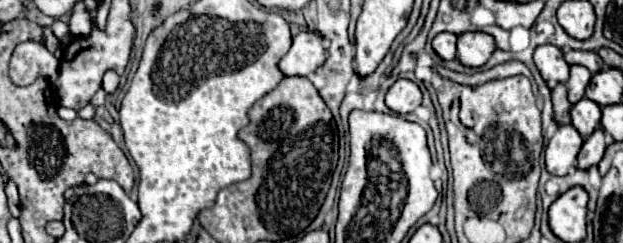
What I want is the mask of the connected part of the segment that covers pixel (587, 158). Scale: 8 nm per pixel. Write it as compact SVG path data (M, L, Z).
M597 128L585 142L577 156L577 168L589 170L591 166L597 166L605 154L605 134L601 128Z

